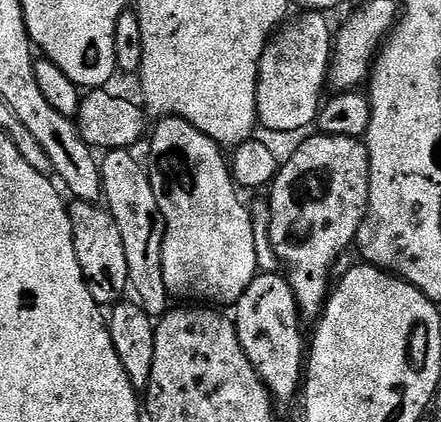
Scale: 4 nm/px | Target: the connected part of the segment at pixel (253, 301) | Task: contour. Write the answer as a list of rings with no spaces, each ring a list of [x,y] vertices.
[[[257,273],[255,280],[234,304],[234,321],[238,340],[269,394],[277,403],[299,395],[306,373],[306,334],[300,327],[302,311],[292,285],[283,273]]]

